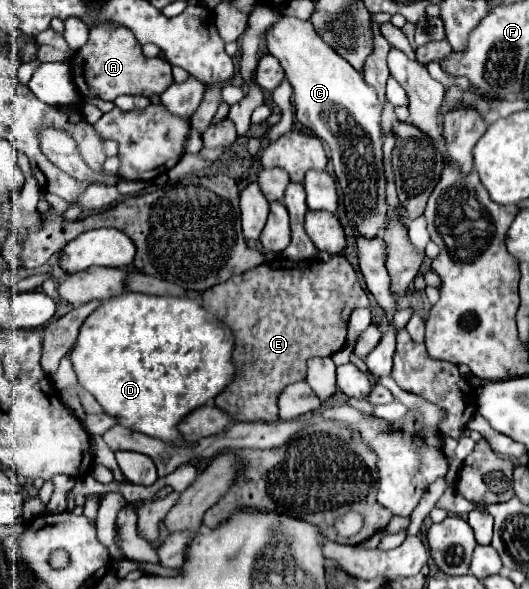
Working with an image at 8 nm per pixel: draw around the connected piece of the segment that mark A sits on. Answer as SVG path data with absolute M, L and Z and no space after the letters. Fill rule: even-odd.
M92 24L88 42L74 52L72 56L72 78L82 98L102 98L102 100L116 100L122 94L138 94L150 98L152 94L162 94L174 80L172 80L172 66L164 58L146 58L142 54L140 42L128 32L128 28L120 24Z

